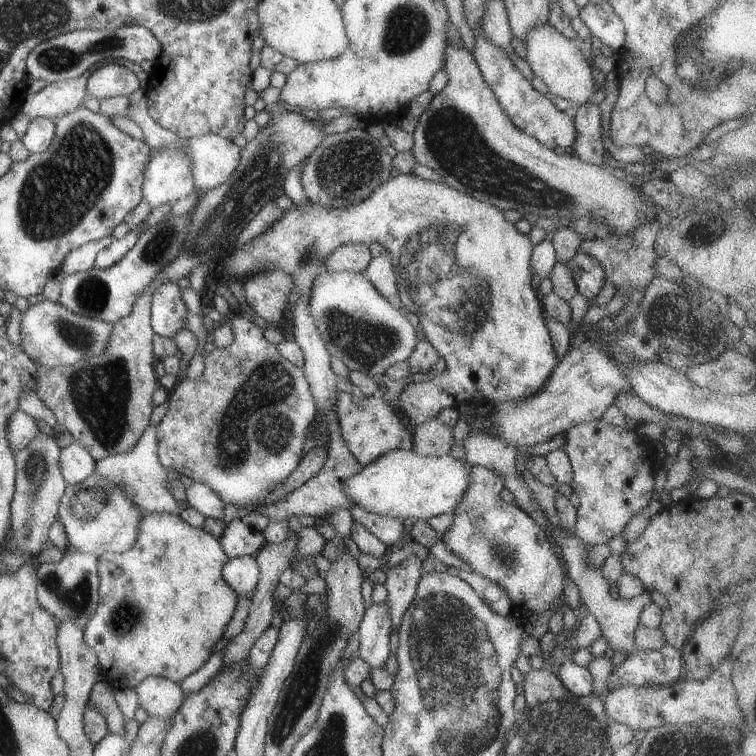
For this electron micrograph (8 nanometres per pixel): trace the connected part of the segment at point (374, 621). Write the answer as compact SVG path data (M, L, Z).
M388 601L376 604L372 602L365 610L362 622L358 629L360 645L357 650L357 656L363 658L371 668L384 669L386 660L390 656L390 635L393 628Z

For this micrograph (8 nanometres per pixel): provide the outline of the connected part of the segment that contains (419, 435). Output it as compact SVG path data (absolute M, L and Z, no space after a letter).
M434 418L416 426L412 450L422 456L441 457L450 453L453 440L452 428Z

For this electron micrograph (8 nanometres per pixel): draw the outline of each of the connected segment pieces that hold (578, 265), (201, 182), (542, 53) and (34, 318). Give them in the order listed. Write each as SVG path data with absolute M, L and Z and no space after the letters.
M581 250L572 260L564 263L572 273L577 284L577 292L587 299L595 298L605 282L605 270L602 265L590 255Z
M202 135L199 137L181 138L184 144L183 152L187 152L187 157L193 160L193 179L195 188L201 193L205 193L211 188L220 186L229 179L235 171L241 157L241 149L233 141L220 135Z
M546 22L543 25L530 29L525 36L527 54L525 60L533 70L536 77L541 78L549 88L551 97L566 98L573 102L576 107L583 105L594 94L594 82L592 80L592 70L580 49L579 42L567 39L560 34L556 28Z
M40 298L39 303L30 305L23 312L20 323L20 348L35 363L44 368L56 366L69 367L78 360L88 360L105 351L111 342L111 334L115 323L78 316L67 310L58 301L52 302Z

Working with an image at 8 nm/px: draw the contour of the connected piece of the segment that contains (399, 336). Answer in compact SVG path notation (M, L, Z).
M328 270L320 272L313 282L309 311L315 318L317 329L331 355L342 360L350 371L363 372L366 376L384 375L385 369L389 366L400 361L407 361L418 344L416 323L408 316L408 311L405 308L398 310L391 302L388 302L388 299L363 273Z

